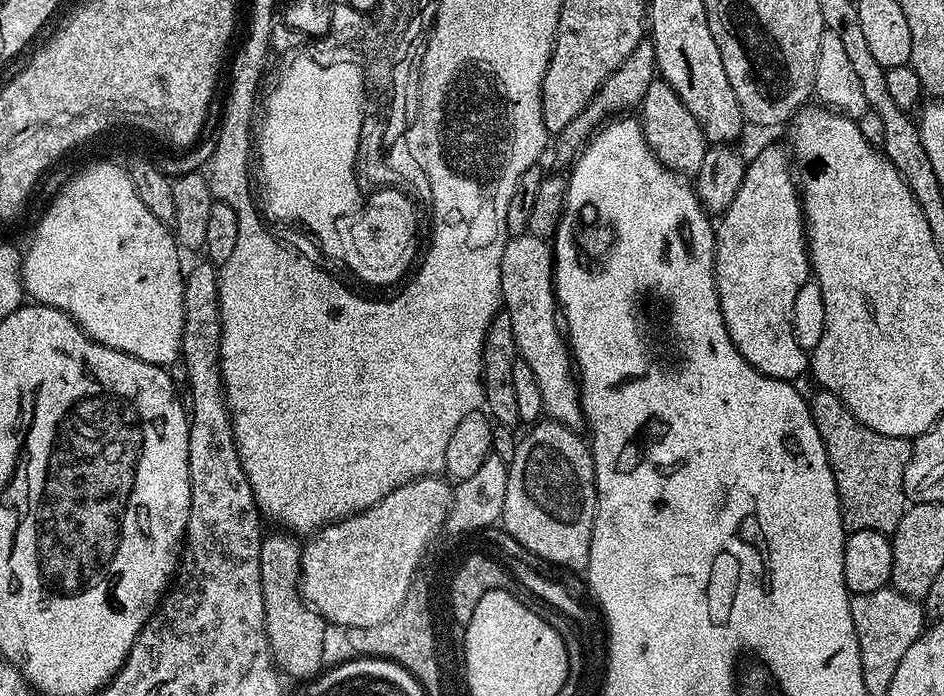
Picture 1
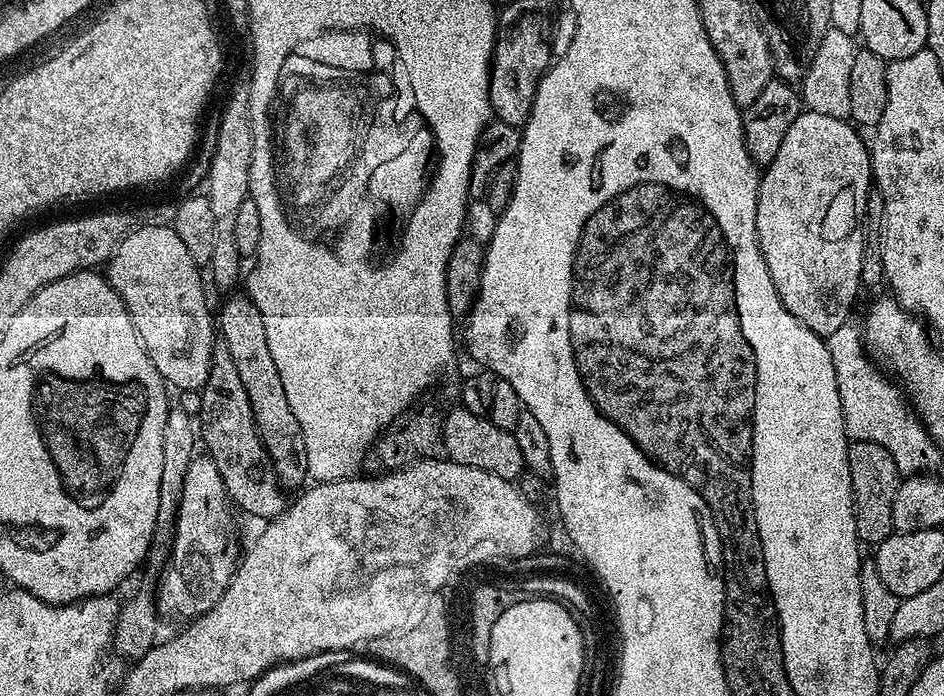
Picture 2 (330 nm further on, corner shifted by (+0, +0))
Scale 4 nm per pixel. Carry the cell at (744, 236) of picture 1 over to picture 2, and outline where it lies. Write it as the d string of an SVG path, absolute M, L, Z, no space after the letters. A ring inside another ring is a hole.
M807 110L801 111L800 115L790 122L790 130L786 130L786 138L782 138L782 146L778 146L778 154L774 154L774 162L770 162L763 169L760 177L760 191L756 203L756 237L758 246L762 250L762 258L770 270L770 278L774 282L774 290L778 290L778 298L798 322L802 322L814 334L827 338L838 330L838 326L849 323L852 307L856 304L856 295L862 292L860 275L862 274L862 254L864 253L864 233L866 213L868 210L868 193L873 191L874 181L872 178L872 153L866 140L863 140L857 129L848 120L830 118L826 114L818 114Z

